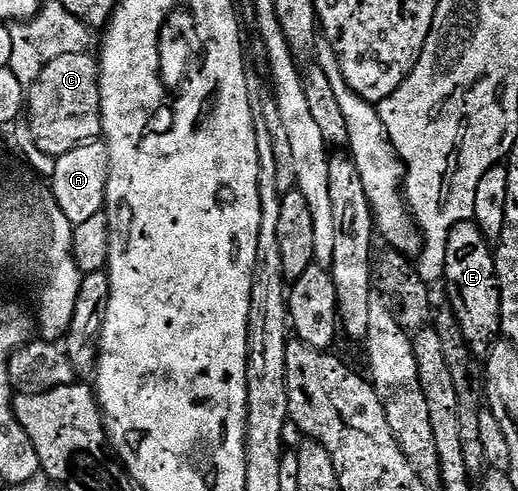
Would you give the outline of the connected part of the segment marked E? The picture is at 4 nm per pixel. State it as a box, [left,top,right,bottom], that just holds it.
[444,220,502,353]

